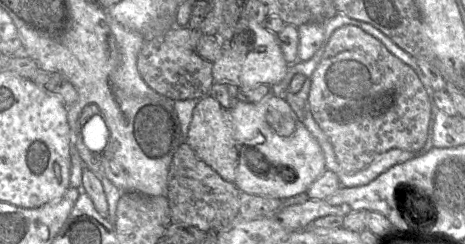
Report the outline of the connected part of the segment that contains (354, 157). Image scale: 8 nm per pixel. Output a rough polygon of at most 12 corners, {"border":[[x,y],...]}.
{"border":[[336,29],[311,113],[346,173],[424,146],[431,114],[410,66]]}

